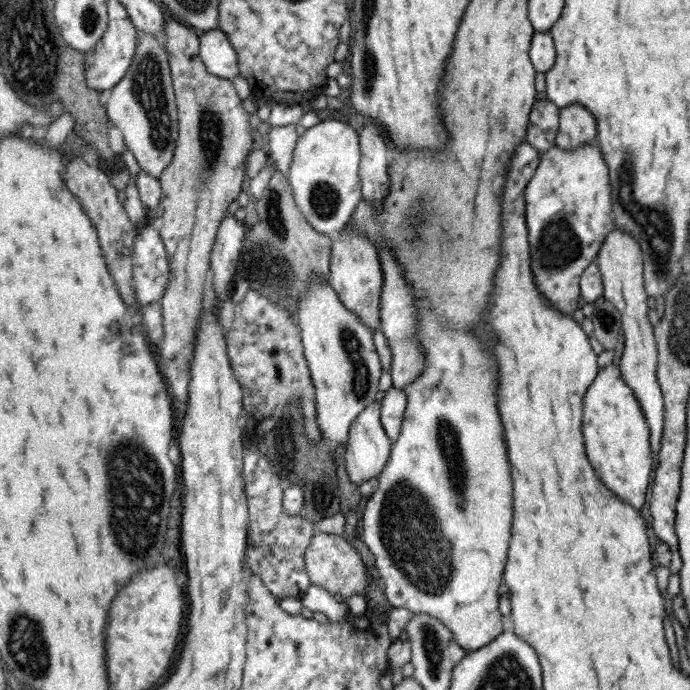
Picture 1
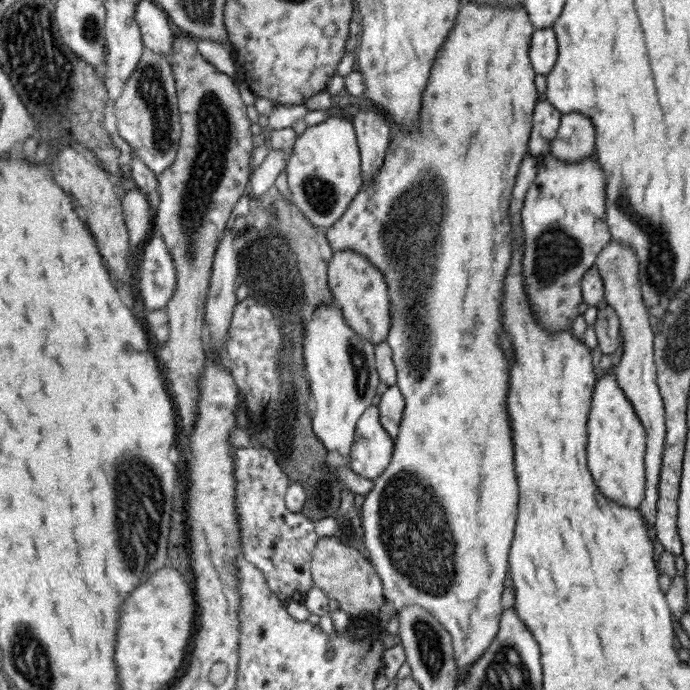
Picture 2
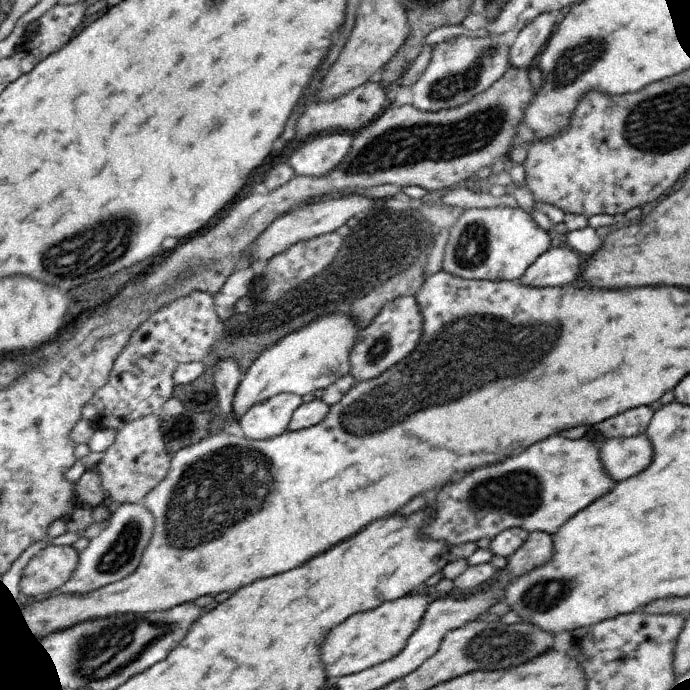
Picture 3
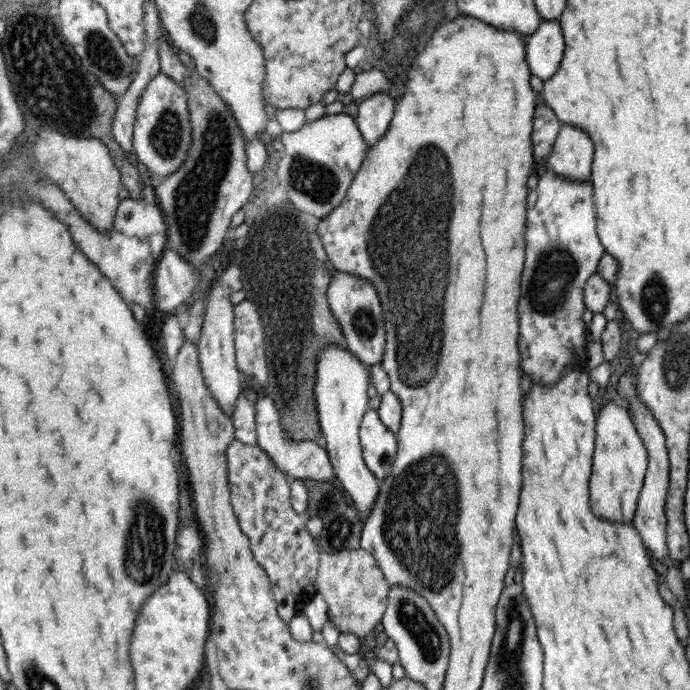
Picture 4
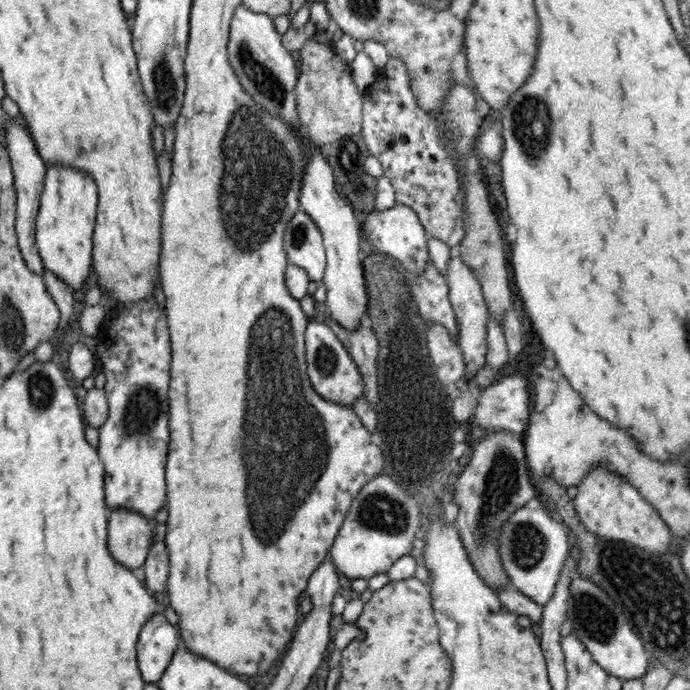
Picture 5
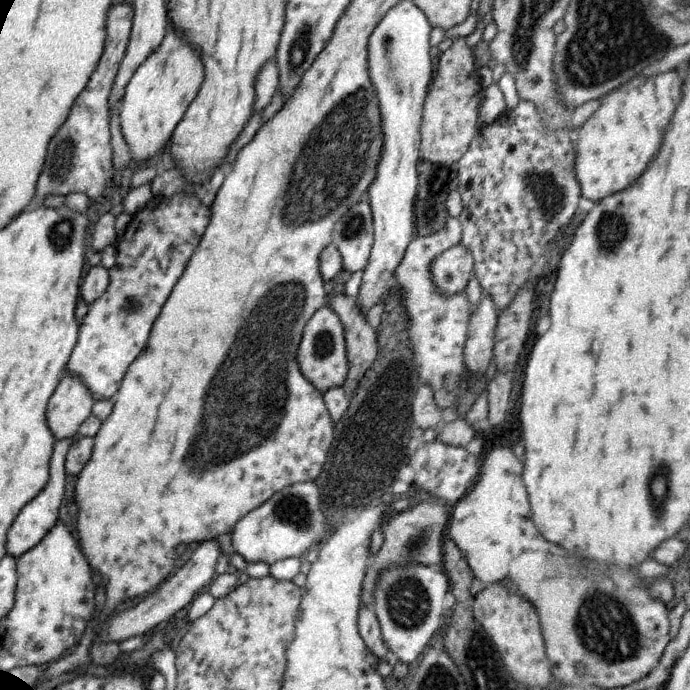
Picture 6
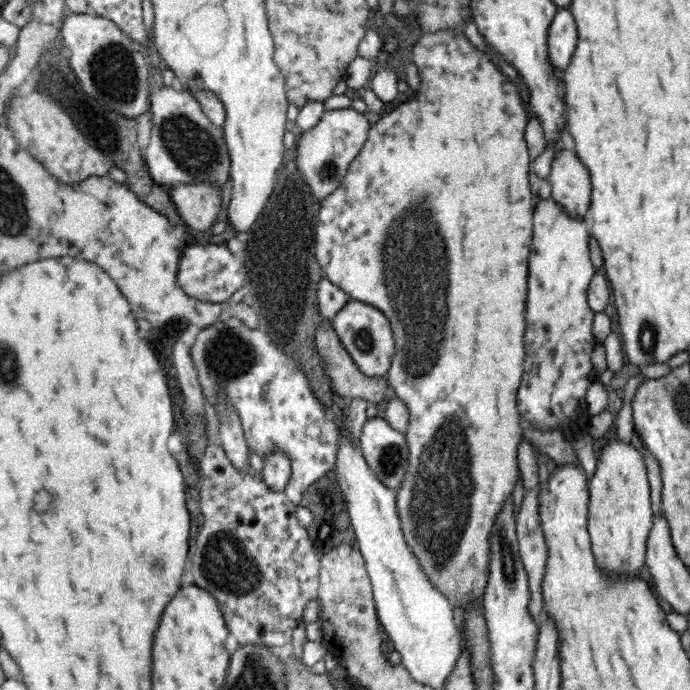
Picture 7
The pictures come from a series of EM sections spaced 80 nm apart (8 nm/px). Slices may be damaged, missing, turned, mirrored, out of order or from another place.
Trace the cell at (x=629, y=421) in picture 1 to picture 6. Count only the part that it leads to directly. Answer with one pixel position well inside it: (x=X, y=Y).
(x=160, y=92)

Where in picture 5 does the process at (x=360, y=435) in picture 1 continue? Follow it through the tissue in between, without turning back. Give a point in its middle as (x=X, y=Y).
(x=302, y=247)

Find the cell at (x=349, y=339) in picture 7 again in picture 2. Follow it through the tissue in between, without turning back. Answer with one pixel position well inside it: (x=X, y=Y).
(x=358, y=286)

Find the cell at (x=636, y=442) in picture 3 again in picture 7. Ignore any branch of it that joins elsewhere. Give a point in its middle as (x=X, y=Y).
(x=568, y=178)

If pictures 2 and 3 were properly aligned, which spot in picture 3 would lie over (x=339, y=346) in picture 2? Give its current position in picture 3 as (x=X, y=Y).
(x=341, y=340)

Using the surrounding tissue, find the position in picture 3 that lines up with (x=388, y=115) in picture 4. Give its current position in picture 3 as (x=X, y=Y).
(x=569, y=278)

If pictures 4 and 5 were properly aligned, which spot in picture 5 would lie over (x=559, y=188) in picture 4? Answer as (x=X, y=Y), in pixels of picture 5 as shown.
(x=138, y=512)

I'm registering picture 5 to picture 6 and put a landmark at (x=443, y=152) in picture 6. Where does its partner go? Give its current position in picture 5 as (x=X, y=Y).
(x=342, y=128)

